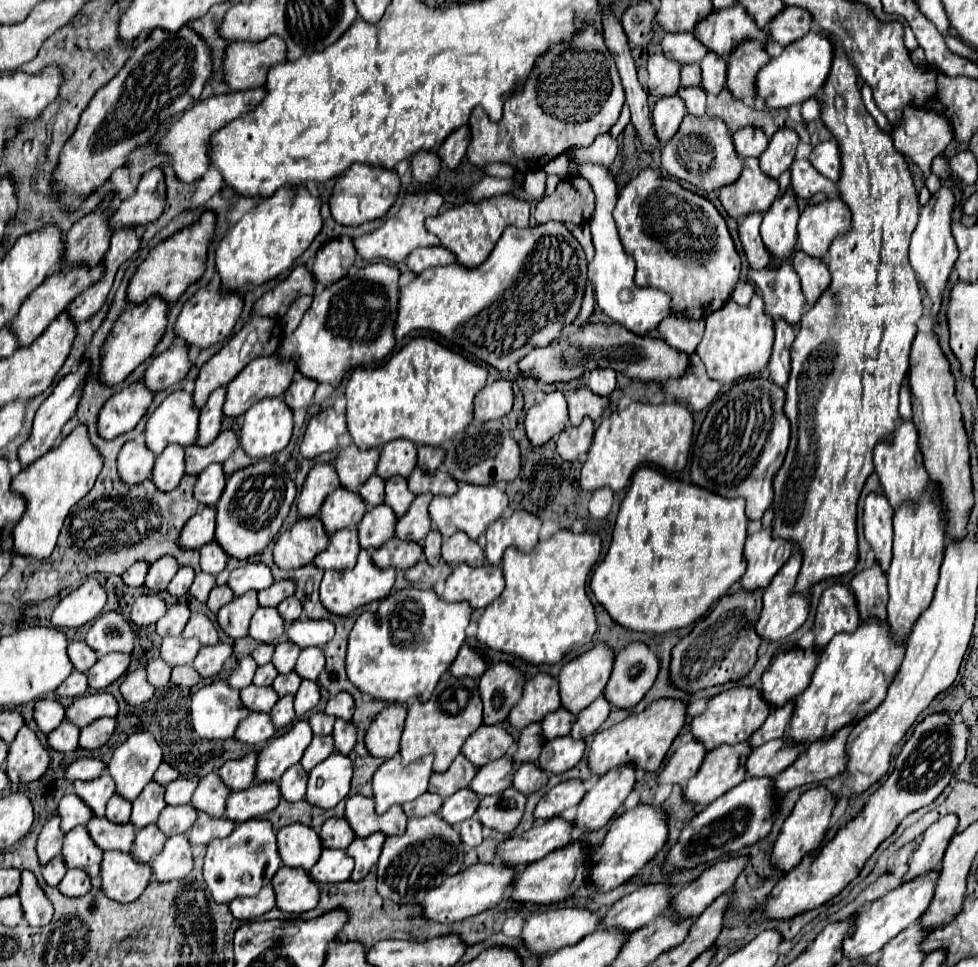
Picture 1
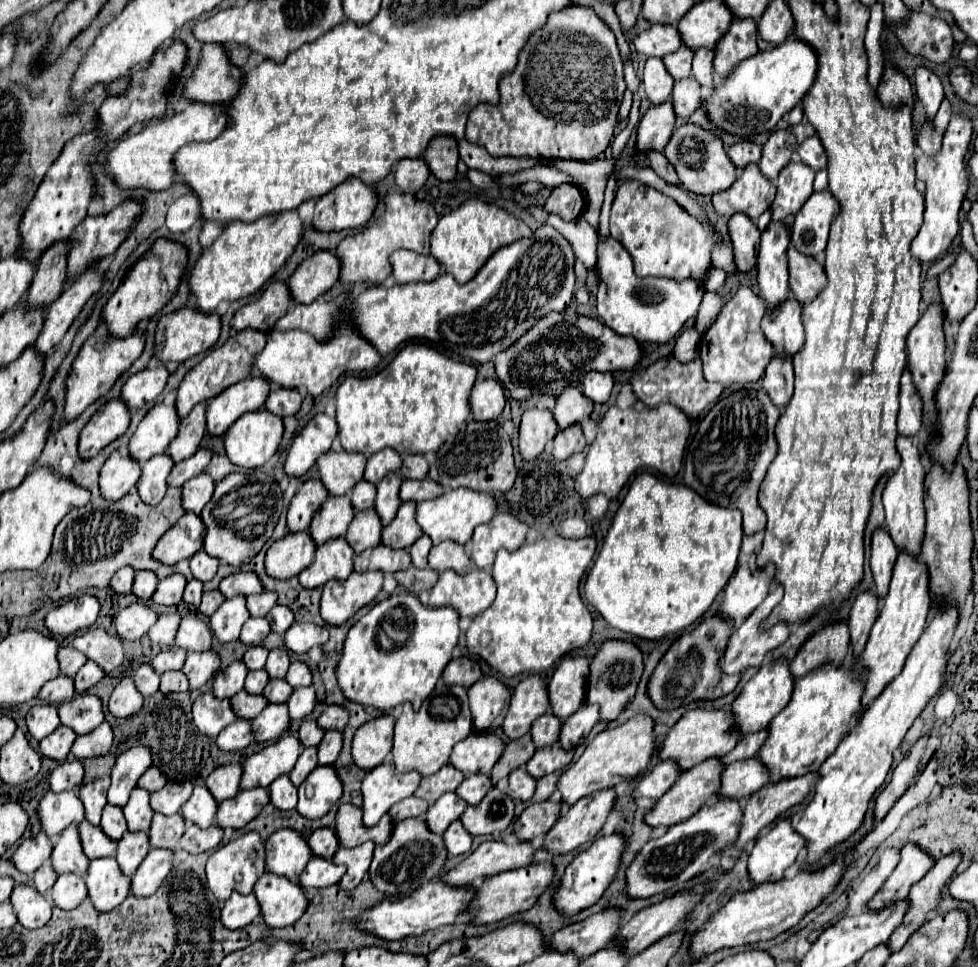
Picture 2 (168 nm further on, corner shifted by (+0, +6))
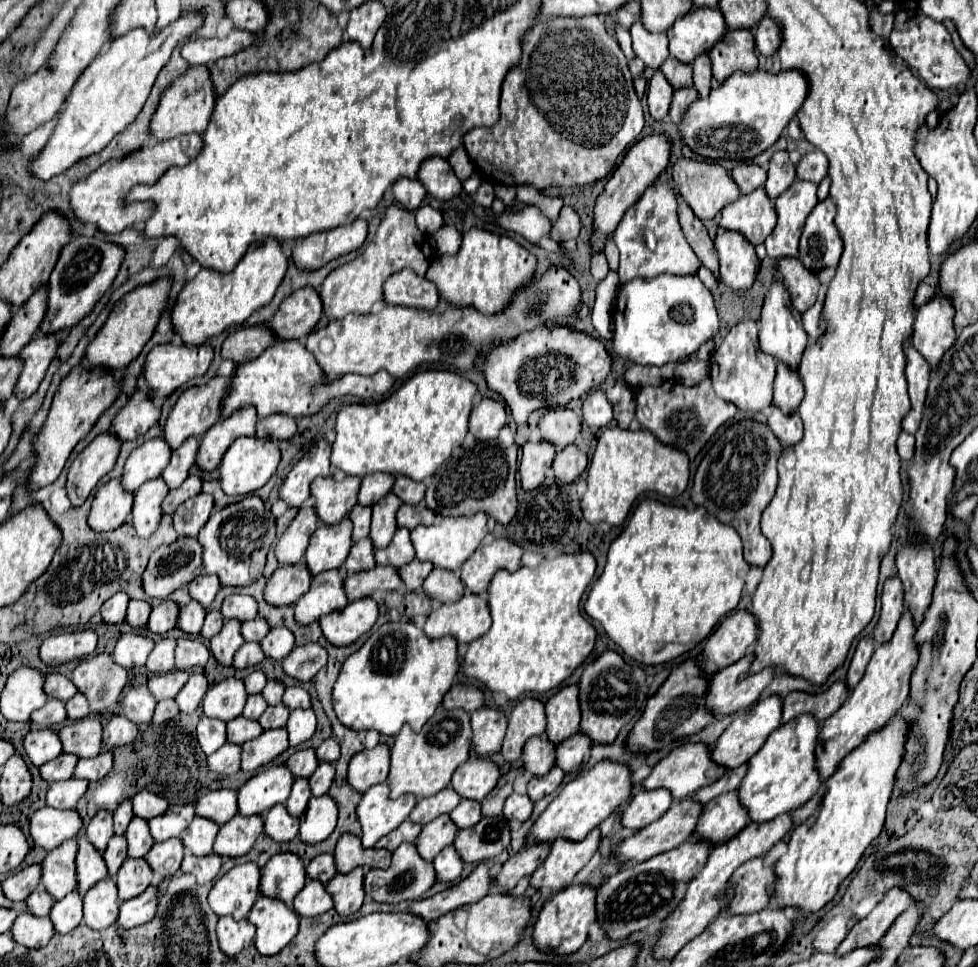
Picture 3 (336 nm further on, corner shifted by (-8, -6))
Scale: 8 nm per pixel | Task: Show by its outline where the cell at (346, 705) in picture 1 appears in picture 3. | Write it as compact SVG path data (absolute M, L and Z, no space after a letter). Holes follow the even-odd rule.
M329 737L321 743L319 749L315 749L317 759L319 761L327 761L327 763L335 763L339 759L339 741L335 737Z

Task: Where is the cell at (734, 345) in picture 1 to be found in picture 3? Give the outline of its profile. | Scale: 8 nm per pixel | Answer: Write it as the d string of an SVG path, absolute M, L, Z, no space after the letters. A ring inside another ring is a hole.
M753 321L737 323L721 347L711 357L711 381L717 397L735 403L741 411L763 411L771 405L773 381L775 381L775 361L759 349L757 325Z

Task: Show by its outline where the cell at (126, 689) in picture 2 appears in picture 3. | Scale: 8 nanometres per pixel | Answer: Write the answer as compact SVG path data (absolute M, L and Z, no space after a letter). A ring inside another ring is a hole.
M117 715L103 729L103 747L105 751L113 751L115 747L131 743L135 737L137 737L137 725L133 725L123 715Z

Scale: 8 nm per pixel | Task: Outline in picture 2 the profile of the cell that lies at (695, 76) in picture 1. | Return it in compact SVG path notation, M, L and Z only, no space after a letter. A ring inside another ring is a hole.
M681 47L679 51L671 53L671 55L665 55L663 57L663 63L667 67L667 71L671 73L671 77L675 81L679 79L687 79L691 75L691 63L693 63L693 49L689 47Z

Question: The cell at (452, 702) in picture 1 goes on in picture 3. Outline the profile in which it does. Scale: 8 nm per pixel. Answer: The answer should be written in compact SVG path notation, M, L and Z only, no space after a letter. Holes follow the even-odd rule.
M443 707L437 709L437 713L423 725L419 733L413 733L409 725L405 725L399 735L395 737L395 743L391 747L391 771L389 771L389 787L391 799L397 799L405 793L421 797L433 797L441 789L445 789L451 783L453 771L469 759L471 751L471 725L469 725L469 713L461 709L447 711Z

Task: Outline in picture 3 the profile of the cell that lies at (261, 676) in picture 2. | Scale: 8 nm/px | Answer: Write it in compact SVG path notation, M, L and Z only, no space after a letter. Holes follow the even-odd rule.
M251 695L249 699L247 699L247 703L245 703L245 709L243 709L243 717L247 717L247 719L259 719L259 715L263 713L267 709L267 703L265 703L265 699L261 699L259 695Z

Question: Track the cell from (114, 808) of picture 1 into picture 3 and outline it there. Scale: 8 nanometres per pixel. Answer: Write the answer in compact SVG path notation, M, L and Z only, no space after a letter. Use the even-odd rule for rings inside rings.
M115 835L115 837L109 841L109 847L107 847L105 853L103 853L105 865L107 865L107 869L109 869L109 877L113 877L113 875L119 871L121 863L125 861L125 857L127 857L125 837L117 837L117 835Z

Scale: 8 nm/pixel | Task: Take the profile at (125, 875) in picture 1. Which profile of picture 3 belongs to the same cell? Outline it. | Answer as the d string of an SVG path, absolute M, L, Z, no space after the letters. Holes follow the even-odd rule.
M103 879L93 885L83 897L83 923L89 929L101 931L117 921L119 899L113 879Z

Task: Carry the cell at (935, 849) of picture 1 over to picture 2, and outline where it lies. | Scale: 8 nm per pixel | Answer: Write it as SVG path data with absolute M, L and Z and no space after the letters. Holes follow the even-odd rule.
M907 843L901 849L901 861L885 881L885 885L877 891L877 895L867 903L869 909L881 909L897 899L907 897L909 889L925 877L925 873L935 865L935 859L925 853L925 849L917 847L917 843Z

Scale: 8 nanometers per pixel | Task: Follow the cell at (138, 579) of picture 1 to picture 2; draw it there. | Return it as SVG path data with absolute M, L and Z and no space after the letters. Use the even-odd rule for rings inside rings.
M119 569L113 579L111 579L111 587L115 593L129 593L133 587L133 577L135 571L133 569Z

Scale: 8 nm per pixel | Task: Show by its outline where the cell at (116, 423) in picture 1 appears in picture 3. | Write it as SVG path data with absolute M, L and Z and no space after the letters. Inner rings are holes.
M103 433L73 459L65 485L67 497L73 507L83 505L89 493L95 489L97 481L113 469L119 447L121 443L117 441L117 437L111 437L111 433Z

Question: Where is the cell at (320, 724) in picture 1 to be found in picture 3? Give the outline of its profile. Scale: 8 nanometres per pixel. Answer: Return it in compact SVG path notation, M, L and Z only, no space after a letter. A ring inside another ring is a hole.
M301 749L297 753L293 753L285 767L293 773L293 777L311 777L311 773L317 769L319 761L315 757L315 751L313 749Z

